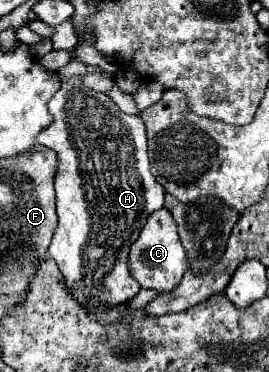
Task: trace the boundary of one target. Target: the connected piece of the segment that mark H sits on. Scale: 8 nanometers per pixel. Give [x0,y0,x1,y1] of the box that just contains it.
[38,76,164,314]

